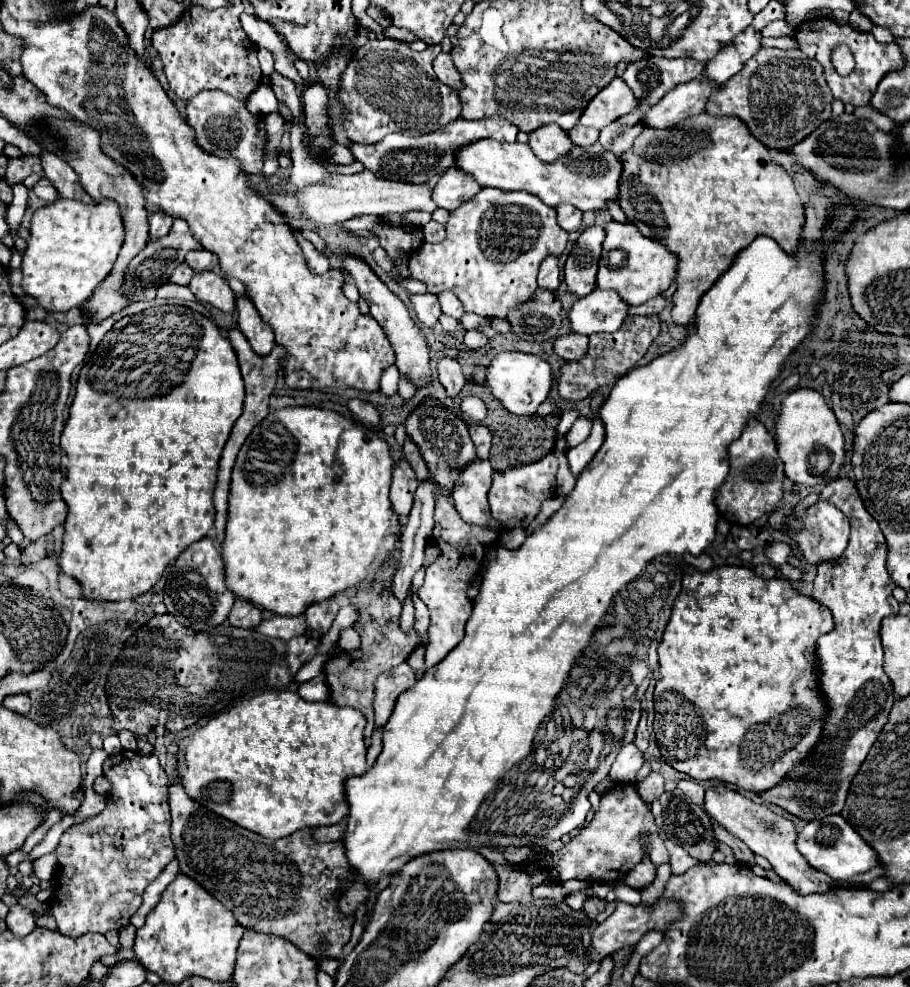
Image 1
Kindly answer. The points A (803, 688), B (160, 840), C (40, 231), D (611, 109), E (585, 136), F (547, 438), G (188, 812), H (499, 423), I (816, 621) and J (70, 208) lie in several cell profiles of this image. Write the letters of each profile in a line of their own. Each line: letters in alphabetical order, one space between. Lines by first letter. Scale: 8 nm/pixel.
A I
B
C J
D
E
F H
G

